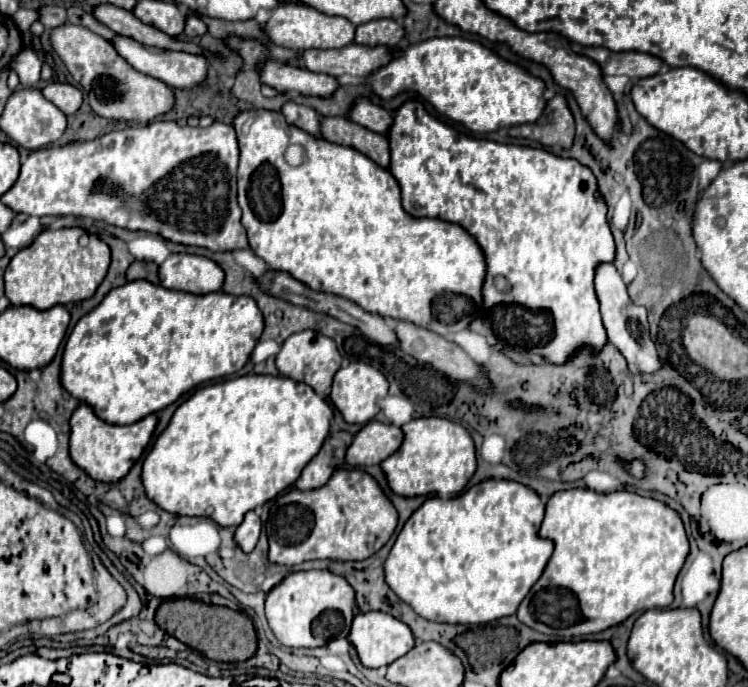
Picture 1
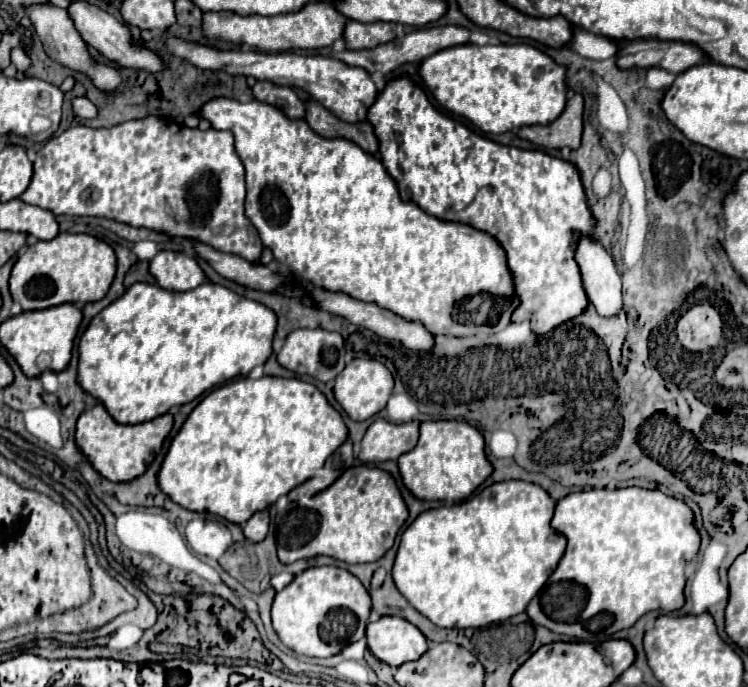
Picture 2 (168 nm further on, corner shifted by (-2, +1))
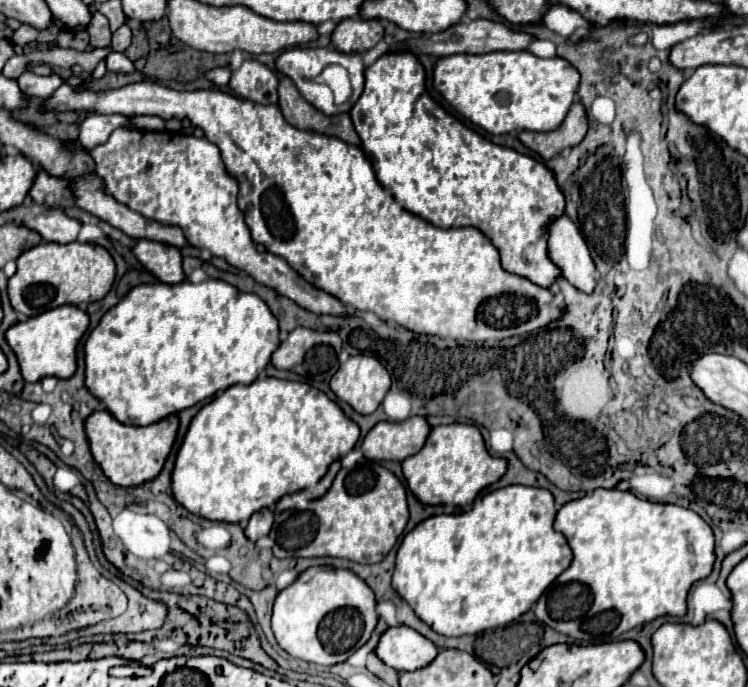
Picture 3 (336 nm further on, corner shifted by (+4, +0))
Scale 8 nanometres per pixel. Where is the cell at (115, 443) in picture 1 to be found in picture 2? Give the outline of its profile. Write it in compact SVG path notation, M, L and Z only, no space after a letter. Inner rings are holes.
M97 404L79 416L75 442L77 442L79 450L87 456L91 466L103 478L107 478L111 482L129 482L147 470L147 466L153 462L153 458L161 450L171 428L173 428L171 414L163 414L163 416L157 416L149 422L141 422L135 426L125 426L125 424L117 424L109 416L109 412L105 410L103 404Z

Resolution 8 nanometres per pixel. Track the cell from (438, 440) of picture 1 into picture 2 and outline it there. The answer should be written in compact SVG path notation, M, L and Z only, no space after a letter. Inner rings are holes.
M459 420L421 422L419 442L399 460L399 472L407 490L421 500L463 500L493 472L483 452L481 432Z

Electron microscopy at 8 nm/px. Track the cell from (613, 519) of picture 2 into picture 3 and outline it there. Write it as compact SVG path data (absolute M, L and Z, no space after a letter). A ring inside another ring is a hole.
M597 489L593 495L569 501L557 513L555 529L565 535L573 549L573 563L543 593L533 611L545 625L577 641L609 643L617 641L625 631L657 617L683 617L691 585L711 575L715 563L713 531L695 511L639 499L631 491Z

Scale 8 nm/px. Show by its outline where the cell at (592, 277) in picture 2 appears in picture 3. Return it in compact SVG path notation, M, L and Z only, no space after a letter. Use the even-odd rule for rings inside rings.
M567 215L553 219L547 227L547 253L559 267L561 275L577 289L591 293L595 289L595 263L589 257L589 249L579 229Z

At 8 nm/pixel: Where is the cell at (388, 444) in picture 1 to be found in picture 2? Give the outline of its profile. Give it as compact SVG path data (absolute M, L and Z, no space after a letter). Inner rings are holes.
M377 418L361 440L359 460L365 464L377 464L385 460L397 460L401 454L415 448L419 438L419 422L393 424Z

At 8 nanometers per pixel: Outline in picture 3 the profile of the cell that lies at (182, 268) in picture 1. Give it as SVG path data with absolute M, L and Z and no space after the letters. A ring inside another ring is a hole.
M137 239L133 253L141 265L157 275L163 283L175 285L185 279L181 269L181 253L177 247L149 239Z

